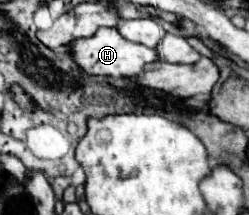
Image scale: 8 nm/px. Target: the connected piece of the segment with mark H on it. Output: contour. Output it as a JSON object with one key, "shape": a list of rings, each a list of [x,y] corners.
{"shape":[[[98,28],[94,36],[88,38],[78,38],[70,42],[70,54],[74,62],[82,68],[84,74],[90,76],[138,76],[144,70],[144,64],[156,60],[156,50],[154,48],[144,48],[142,44],[124,40],[116,28]]]}

